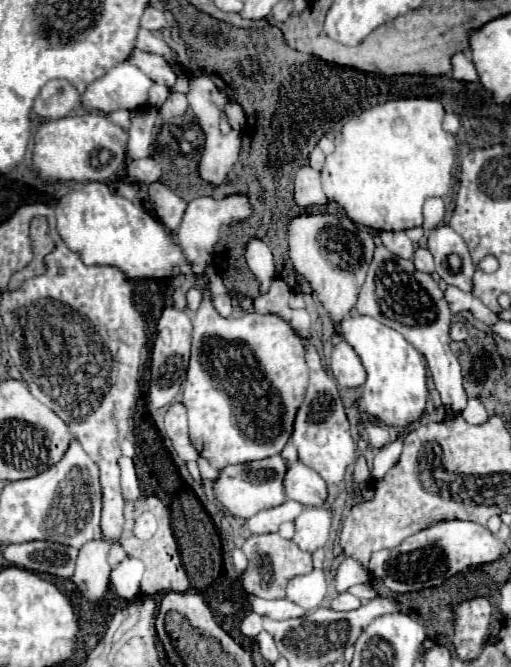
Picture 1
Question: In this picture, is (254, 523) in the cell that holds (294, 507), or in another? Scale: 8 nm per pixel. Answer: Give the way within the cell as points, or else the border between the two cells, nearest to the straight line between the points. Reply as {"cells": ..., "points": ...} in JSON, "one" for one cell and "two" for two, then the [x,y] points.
{"cells":"one","points":[[274,513]]}

